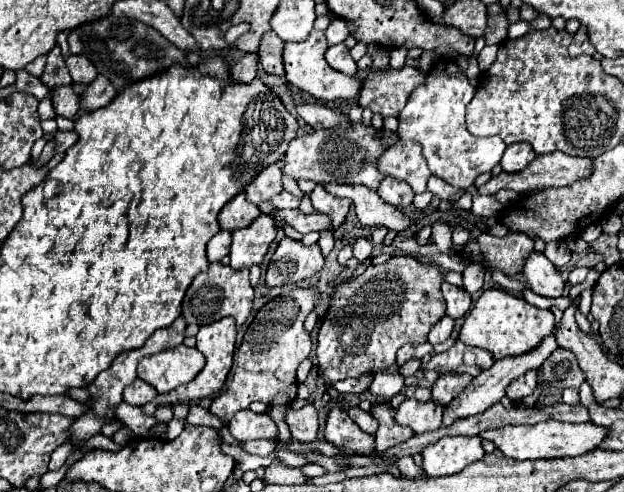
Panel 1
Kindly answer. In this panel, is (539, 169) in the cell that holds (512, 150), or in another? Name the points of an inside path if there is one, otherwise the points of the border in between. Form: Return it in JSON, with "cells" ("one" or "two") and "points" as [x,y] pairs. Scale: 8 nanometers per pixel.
{"cells":"two","points":[[503,172],[520,173],[531,164],[531,161],[533,161],[535,157],[538,156]]}

